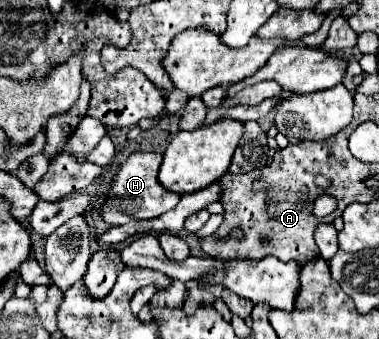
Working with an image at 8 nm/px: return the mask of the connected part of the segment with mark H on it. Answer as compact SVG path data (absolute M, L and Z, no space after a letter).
M134 153L126 159L120 171L114 175L114 185L110 189L110 199L100 207L100 215L110 225L126 225L128 221L158 217L178 203L178 193L170 193L158 185L158 169L162 163L160 153Z

